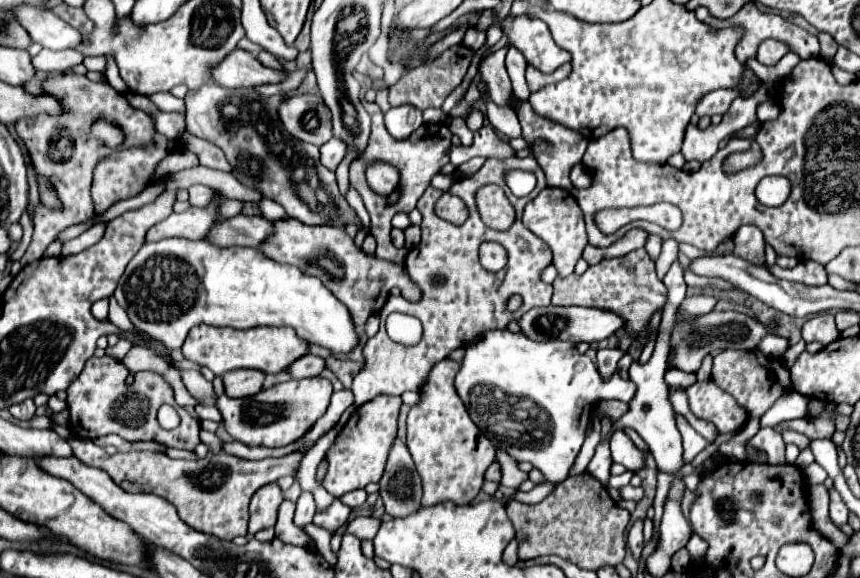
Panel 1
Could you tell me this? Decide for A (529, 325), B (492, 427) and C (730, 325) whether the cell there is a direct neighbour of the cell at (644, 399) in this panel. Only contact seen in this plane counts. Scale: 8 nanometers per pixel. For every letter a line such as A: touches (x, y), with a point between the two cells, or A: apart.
A: apart
B: touches (636, 389)
C: touches (669, 336)

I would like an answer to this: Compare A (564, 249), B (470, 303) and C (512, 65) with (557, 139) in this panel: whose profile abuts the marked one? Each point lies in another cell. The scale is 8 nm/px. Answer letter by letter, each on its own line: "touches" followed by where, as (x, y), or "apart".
A: touches (559, 187)
B: touches (540, 168)
C: touches (519, 99)

